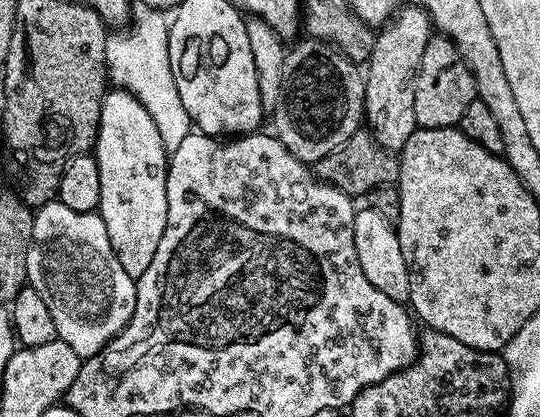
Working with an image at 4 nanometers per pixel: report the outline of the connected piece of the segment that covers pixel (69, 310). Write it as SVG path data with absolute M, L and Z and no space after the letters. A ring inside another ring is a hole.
M59 199L39 206L26 267L27 284L50 307L57 338L70 343L81 359L93 357L113 341L134 313L136 281L122 271L99 212L70 211Z

